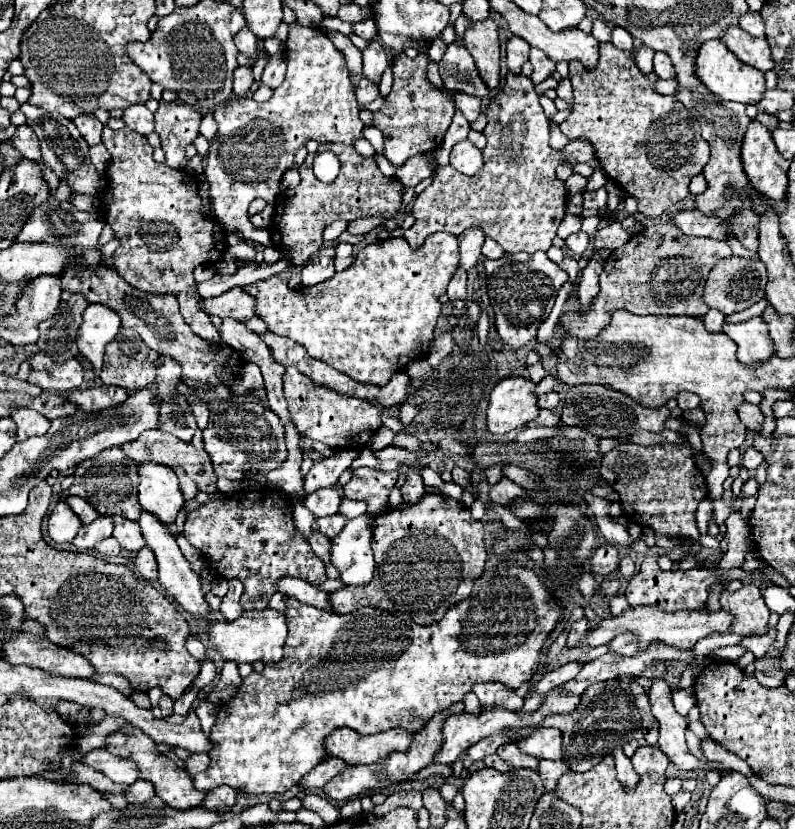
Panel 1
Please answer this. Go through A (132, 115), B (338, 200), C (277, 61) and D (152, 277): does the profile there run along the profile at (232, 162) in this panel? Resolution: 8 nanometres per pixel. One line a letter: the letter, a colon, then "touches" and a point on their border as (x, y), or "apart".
A: apart
B: touches (337, 142)
C: touches (285, 70)
D: touches (219, 224)

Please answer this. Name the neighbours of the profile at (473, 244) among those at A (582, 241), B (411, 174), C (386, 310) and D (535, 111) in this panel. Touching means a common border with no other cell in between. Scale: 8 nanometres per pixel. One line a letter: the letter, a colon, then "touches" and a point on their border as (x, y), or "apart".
A: apart
B: apart
C: touches (458, 251)
D: touches (474, 228)

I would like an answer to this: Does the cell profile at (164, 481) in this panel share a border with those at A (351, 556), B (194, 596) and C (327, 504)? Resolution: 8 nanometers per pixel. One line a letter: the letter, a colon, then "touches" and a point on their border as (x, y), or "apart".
A: apart
B: touches (154, 515)
C: apart

